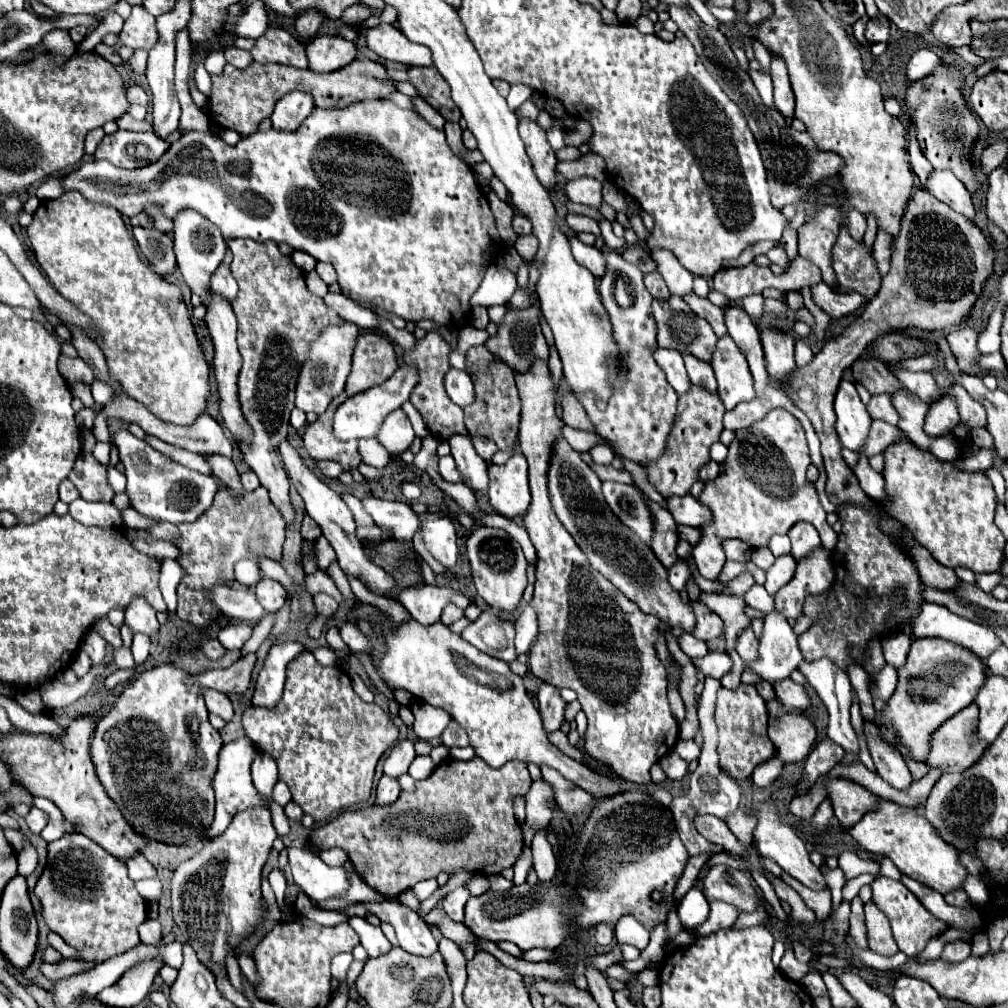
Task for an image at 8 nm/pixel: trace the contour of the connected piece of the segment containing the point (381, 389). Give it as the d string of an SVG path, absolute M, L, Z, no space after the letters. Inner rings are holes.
M402 364L392 378L388 378L384 384L374 386L364 390L362 394L356 394L352 398L348 398L342 406L338 406L336 416L334 416L334 434L338 440L360 440L360 438L374 438L376 432L380 432L380 424L384 422L384 418L400 408L408 398L412 388L416 386L416 368Z

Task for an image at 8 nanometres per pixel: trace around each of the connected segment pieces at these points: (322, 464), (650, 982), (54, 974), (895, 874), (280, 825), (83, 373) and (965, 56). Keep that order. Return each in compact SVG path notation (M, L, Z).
M320 460L320 462L316 462L316 466L328 478L338 478L338 474L342 472L342 466L336 462L330 462L330 460Z
M656 969L643 970L636 974L636 980L640 982L643 987L657 986L659 984L659 972Z
M64 960L60 964L42 964L42 974L52 980L52 982L58 982L62 978L68 978L76 972L84 972L84 970L90 970L94 968L96 964L84 964L84 962L74 962L74 960Z
M884 857L880 863L880 876L885 876L893 880L900 881L902 873L898 870L898 868L896 868L890 858Z
M270 800L270 812L272 812L272 824L276 828L276 834L286 836L290 832L290 826L288 826L288 818L286 818L282 806L278 806L274 800Z
M60 356L60 360L58 360L58 370L60 370L60 374L62 374L70 384L72 384L72 382L92 384L92 382L94 382L92 368L90 368L82 358L66 358L66 356Z
M960 48L960 50L950 50L950 52L954 52L954 54L960 54L960 58L966 62L966 64L976 64L976 68L982 64L982 60L980 60L980 56L976 56L974 52L972 52L972 48Z

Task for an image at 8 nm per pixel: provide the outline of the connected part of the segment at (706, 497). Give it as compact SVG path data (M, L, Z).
M784 408L770 410L762 420L734 434L718 478L708 480L698 498L712 512L712 520L700 528L702 538L694 548L694 560L702 576L714 580L720 574L726 562L722 540L736 538L750 548L762 548L774 534L786 534L800 520L814 524L822 546L834 550L838 534L828 526L818 492L806 480L808 456L804 428Z

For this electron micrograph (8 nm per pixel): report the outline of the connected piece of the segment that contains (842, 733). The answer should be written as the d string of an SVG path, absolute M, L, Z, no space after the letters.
M818 660L818 662L802 662L798 669L806 680L810 682L810 686L818 692L820 700L826 704L828 714L830 714L830 722L828 722L828 738L832 738L836 744L840 744L848 754L856 754L860 752L860 744L856 738L856 732L850 724L850 706L852 706L852 686L848 676L830 660Z

